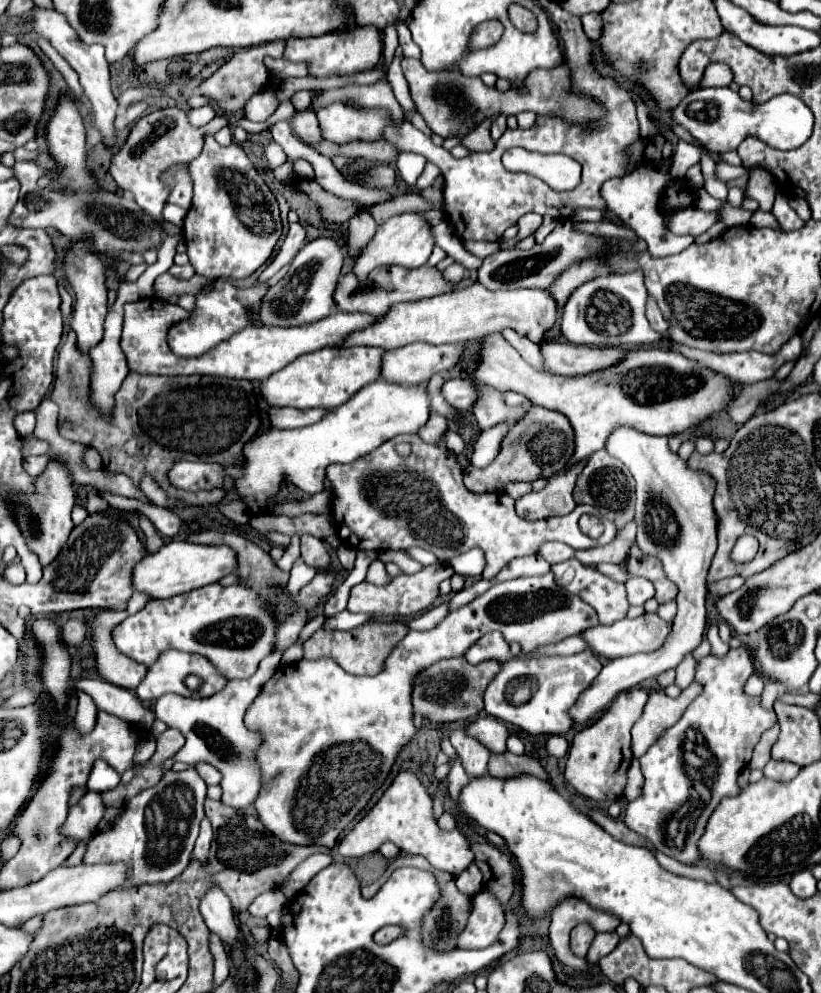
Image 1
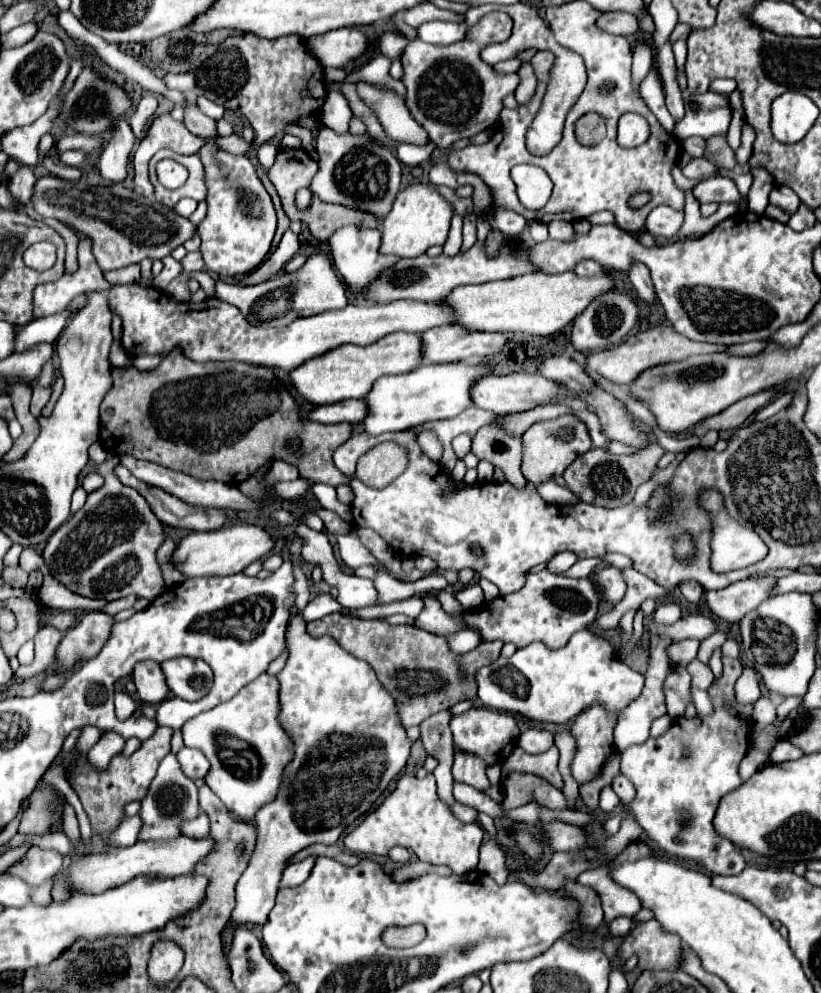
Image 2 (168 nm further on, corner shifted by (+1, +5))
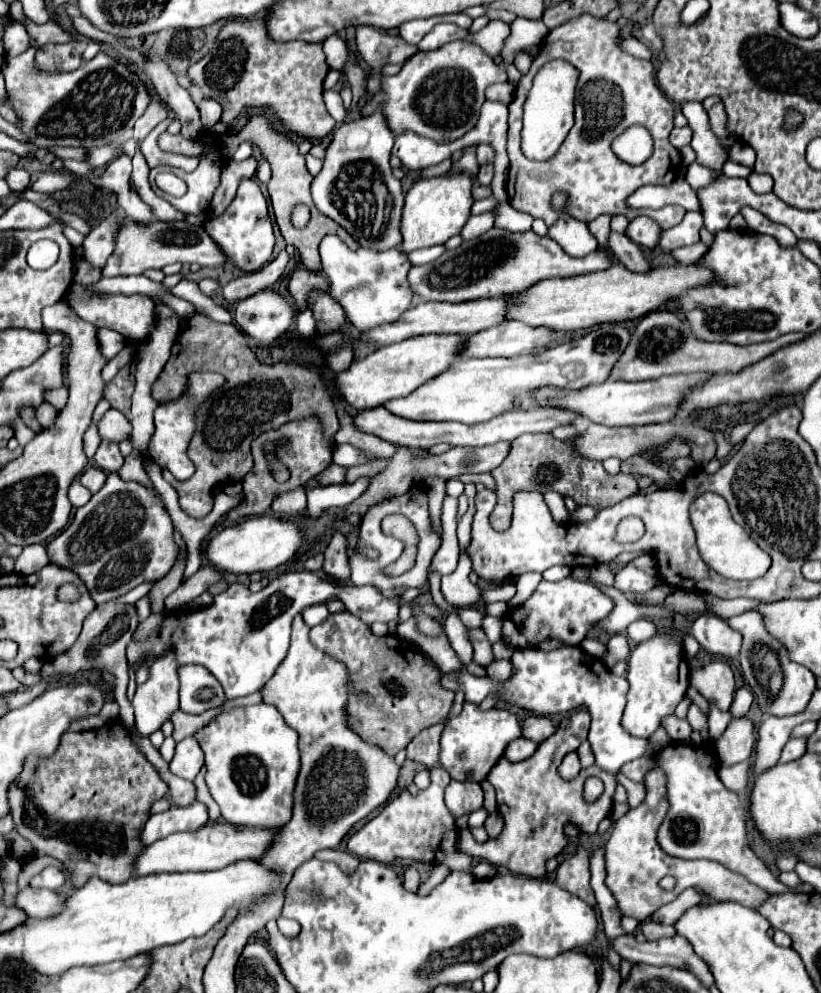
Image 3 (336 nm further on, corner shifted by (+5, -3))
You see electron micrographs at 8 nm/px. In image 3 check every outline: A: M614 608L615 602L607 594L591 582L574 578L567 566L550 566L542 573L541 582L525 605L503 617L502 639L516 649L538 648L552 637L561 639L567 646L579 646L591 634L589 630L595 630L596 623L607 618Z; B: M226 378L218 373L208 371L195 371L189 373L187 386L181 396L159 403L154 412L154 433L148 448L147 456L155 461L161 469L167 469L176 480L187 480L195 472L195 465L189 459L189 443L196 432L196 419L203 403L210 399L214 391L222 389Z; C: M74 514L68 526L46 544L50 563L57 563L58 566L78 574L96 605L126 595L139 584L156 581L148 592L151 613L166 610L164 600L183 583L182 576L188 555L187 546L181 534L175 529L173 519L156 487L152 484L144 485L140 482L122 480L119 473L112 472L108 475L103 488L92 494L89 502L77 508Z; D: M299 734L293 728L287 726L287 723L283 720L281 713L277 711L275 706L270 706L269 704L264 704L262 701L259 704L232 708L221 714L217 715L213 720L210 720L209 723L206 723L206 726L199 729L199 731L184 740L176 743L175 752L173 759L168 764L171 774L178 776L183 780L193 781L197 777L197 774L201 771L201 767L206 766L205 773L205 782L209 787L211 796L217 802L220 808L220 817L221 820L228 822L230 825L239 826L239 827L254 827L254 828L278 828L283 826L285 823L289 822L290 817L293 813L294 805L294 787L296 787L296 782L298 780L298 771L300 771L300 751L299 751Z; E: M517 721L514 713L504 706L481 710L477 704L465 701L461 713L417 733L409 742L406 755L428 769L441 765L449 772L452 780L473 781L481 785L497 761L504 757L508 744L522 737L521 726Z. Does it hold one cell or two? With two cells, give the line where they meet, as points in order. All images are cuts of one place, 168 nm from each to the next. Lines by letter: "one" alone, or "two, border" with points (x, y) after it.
A: two, border (570, 572), (557, 580), (542, 579)
B: one
C: two, border (175, 529), (172, 537), (179, 548), (178, 555), (168, 571), (156, 581)
D: two, border (194, 735), (202, 749), (204, 764)
E: two, border (445, 720), (439, 738), (438, 764)

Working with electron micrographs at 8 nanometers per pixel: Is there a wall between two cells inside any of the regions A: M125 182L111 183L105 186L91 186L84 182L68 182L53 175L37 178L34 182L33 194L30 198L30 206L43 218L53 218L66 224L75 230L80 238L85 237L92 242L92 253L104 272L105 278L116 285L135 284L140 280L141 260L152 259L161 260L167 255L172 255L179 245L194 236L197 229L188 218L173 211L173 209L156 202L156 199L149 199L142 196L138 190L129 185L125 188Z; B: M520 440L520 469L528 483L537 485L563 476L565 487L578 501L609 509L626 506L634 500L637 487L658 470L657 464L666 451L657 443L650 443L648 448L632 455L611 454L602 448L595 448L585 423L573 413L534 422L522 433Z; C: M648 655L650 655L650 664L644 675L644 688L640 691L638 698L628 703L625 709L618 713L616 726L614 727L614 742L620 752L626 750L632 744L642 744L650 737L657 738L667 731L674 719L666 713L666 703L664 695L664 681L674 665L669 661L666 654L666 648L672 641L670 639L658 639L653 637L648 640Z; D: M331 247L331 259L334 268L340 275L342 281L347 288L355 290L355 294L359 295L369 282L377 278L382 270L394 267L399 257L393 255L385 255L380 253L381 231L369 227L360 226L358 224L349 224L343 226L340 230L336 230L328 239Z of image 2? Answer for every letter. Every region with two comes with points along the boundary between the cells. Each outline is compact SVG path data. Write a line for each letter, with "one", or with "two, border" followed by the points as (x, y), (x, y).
A: two, border (138, 263), (124, 265), (104, 273)
B: two, border (592, 448), (581, 453), (563, 471), (563, 475)
C: two, border (666, 713), (657, 717), (650, 724), (648, 730), (650, 736)
D: one

